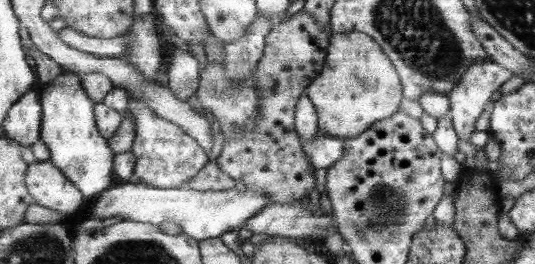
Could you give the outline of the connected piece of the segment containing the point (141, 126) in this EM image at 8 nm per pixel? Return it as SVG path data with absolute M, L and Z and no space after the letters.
M131 97L130 106L127 111L135 123L135 140L133 143L133 152L137 157L136 169L134 170L134 180L136 183L148 184L152 187L160 189L182 188L188 187L188 183L204 169L211 160L208 159L208 154L205 149L192 137L188 135L182 127L164 119L154 111L148 103L144 103L142 99L136 101Z

